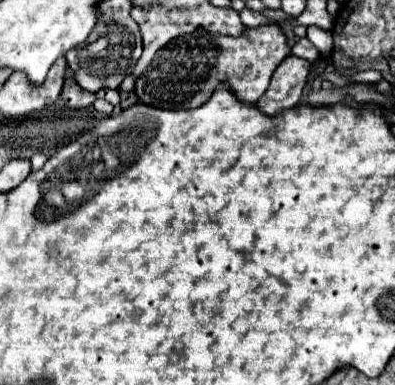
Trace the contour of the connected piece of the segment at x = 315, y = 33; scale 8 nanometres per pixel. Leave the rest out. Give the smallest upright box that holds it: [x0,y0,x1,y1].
[307,26,333,54]

